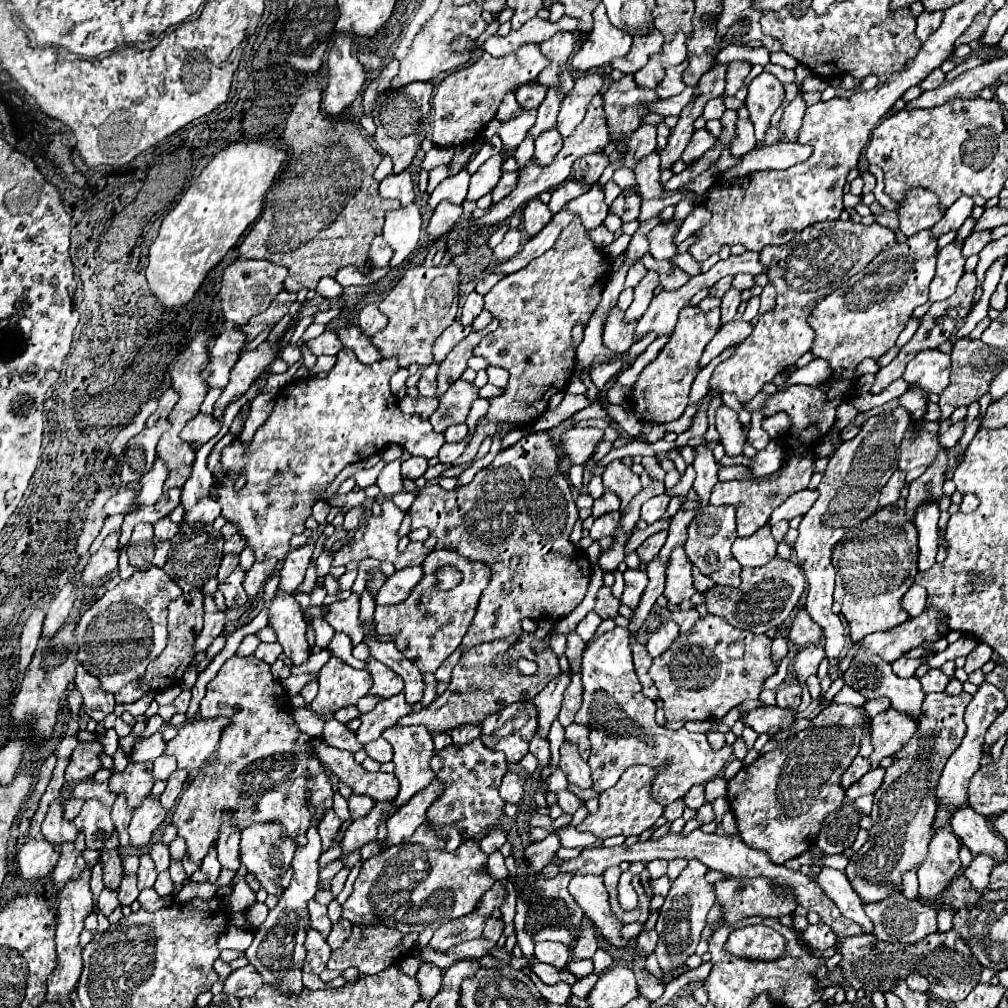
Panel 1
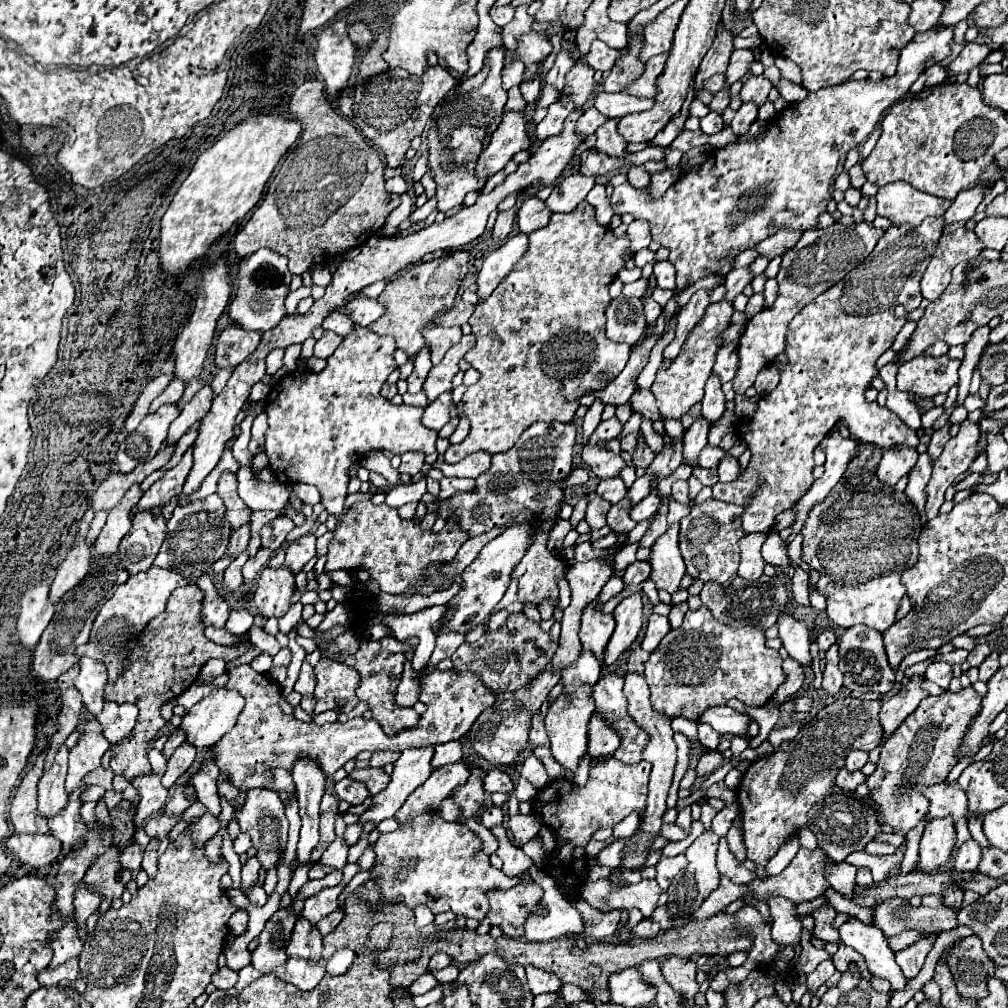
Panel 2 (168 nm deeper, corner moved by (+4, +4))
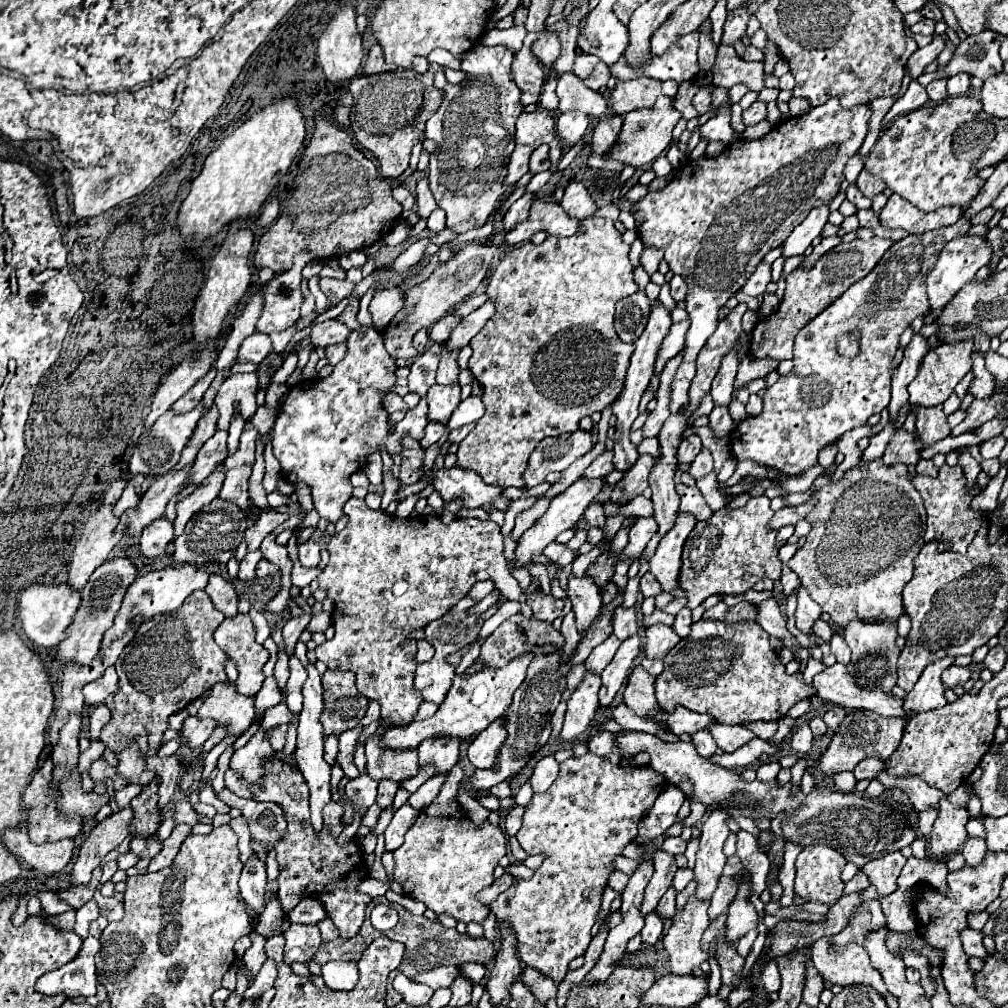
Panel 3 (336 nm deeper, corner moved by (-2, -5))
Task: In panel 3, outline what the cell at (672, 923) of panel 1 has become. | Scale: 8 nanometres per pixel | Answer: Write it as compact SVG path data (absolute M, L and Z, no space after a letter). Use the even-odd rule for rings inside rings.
M717 808L701 824L701 848L697 852L697 862L693 868L697 880L695 898L699 900L709 900L717 890L727 860L727 856L723 854L723 844L727 836L729 828L725 824L725 814L721 814L721 810Z

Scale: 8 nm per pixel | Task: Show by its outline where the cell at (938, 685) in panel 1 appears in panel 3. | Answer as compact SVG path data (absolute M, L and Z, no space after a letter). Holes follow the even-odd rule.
M949 666L945 672L943 672L943 686L945 688L953 688L953 686L963 686L967 680L969 680L971 672L969 668L959 668L959 666Z

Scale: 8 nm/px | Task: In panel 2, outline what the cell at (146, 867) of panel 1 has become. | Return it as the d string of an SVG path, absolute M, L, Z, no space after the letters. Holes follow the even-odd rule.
M153 837L149 841L149 845L145 847L145 855L143 855L143 869L147 871L149 877L153 877L157 873L157 847L159 847L159 841L157 837Z

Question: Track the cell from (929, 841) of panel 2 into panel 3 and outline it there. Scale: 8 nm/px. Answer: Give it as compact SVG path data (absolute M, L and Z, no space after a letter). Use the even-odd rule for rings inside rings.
M947 800L941 802L939 816L933 824L933 832L929 838L929 850L933 858L947 860L963 846L963 842L967 840L967 830L965 830L967 820L969 820L967 808L951 806Z

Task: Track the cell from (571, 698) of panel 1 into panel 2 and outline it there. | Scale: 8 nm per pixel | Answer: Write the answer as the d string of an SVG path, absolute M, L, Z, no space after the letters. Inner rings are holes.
M583 649L577 661L573 661L573 665L563 669L563 677L561 677L561 683L565 685L563 693L571 693L581 685L593 687L599 681L599 675L601 675L601 663L597 661L595 653Z

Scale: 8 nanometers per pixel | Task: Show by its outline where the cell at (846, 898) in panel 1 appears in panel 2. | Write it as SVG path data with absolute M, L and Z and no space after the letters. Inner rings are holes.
M851 917L839 929L841 941L865 957L869 971L877 977L883 977L891 983L895 991L901 991L907 983L905 975L901 973L899 965L895 963L895 953L887 945L887 937L875 925L869 927L859 919Z

